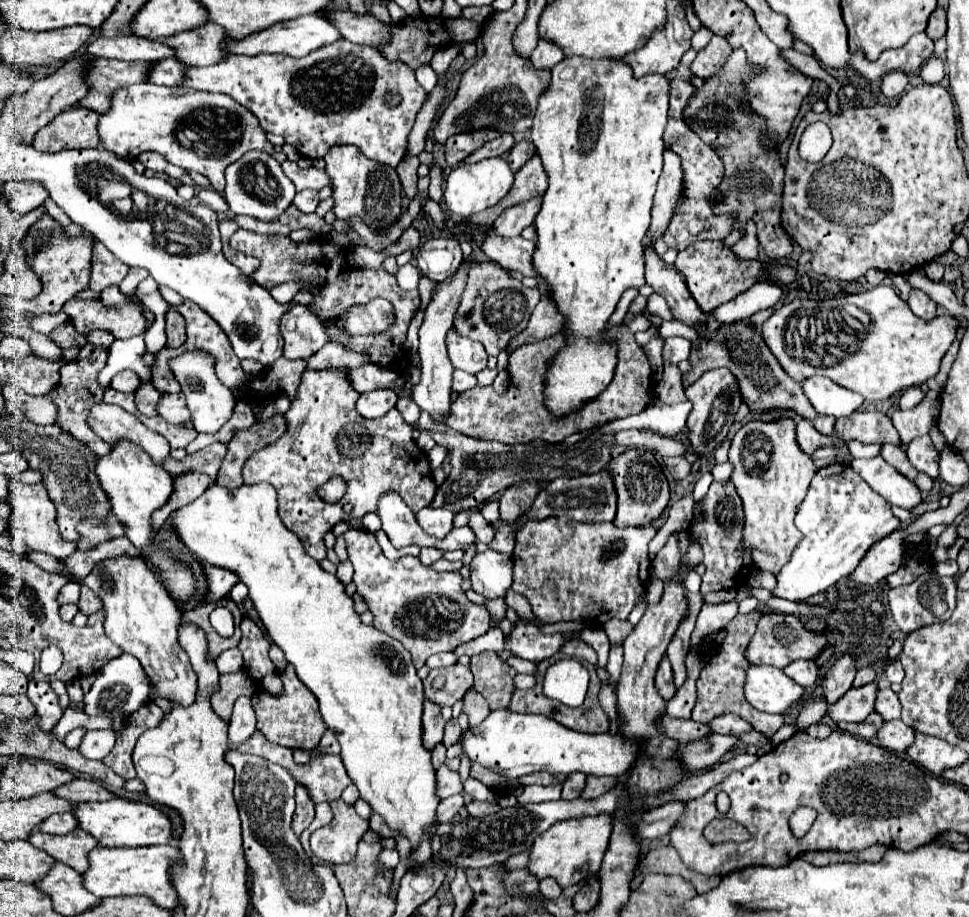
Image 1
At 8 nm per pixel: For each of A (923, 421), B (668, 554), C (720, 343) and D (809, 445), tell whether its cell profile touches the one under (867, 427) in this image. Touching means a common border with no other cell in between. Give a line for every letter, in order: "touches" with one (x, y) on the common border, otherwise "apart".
A: touches (896, 429)
B: apart
C: touches (834, 426)
D: touches (838, 437)

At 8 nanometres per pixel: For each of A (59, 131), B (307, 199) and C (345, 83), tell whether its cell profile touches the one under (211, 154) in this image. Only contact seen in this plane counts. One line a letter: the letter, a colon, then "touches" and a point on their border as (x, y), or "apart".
A: touches (98, 132)
B: apart
C: touches (233, 100)

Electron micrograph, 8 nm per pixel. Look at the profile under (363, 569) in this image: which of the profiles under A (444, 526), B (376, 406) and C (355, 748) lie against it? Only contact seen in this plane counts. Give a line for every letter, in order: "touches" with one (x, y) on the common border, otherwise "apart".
A: apart
B: apart
C: touches (398, 641)

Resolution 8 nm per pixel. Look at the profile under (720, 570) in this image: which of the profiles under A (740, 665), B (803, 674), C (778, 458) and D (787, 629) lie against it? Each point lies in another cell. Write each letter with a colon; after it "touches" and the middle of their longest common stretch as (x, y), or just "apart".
A: apart
B: apart
C: touches (744, 522)
D: apart

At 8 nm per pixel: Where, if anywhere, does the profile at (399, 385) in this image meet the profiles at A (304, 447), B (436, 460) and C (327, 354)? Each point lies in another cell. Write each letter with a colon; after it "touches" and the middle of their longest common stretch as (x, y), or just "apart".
A: touches (352, 382)
B: apart
C: touches (360, 366)

